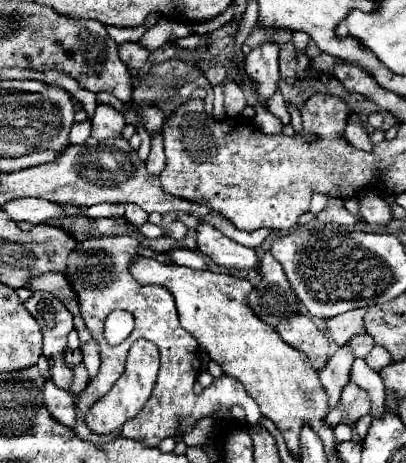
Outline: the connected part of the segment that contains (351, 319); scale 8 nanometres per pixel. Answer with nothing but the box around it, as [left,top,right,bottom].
[326,309,366,345]

